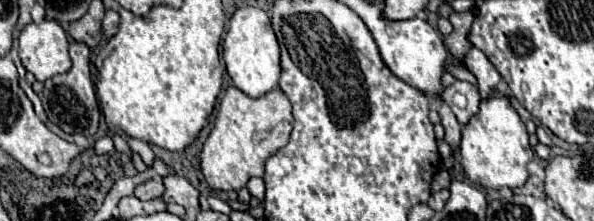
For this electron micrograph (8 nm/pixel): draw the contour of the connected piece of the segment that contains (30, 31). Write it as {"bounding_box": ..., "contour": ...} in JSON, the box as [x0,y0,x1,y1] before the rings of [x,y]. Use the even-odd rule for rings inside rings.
{"bounding_box":[19,20,71,82],"contour":[[[43,20],[39,24],[31,22],[19,34],[19,58],[27,72],[31,72],[39,82],[71,68],[67,48],[69,42],[65,30],[53,20]]]}

